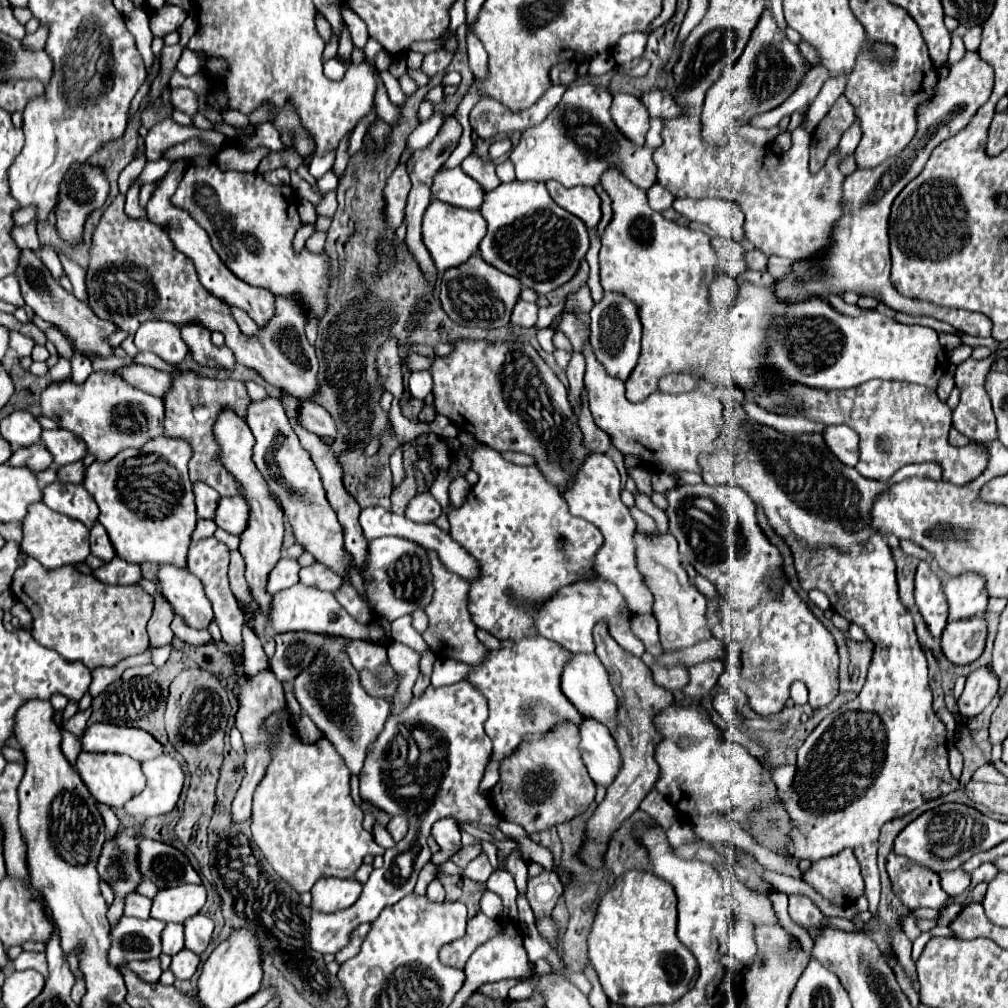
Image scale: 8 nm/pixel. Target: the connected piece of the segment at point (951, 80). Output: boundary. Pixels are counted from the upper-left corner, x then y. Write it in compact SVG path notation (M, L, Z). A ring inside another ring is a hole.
M966 52L964 58L950 66L948 76L936 82L934 96L916 110L918 128L910 144L896 156L888 158L886 162L878 164L876 168L862 168L846 176L844 180L844 198L842 208L844 216L840 218L834 230L834 246L830 248L828 256L818 260L794 262L794 272L780 278L776 282L776 294L784 300L808 300L814 294L838 294L838 292L876 292L884 298L884 302L904 314L912 316L932 316L936 320L952 324L956 330L966 332L970 336L990 336L992 322L976 312L958 312L950 308L932 306L928 302L904 298L896 292L890 282L890 240L888 240L888 216L894 198L898 192L922 172L924 164L928 162L932 150L960 132L970 118L976 114L978 104L984 104L992 92L994 84L994 70L990 64L978 58L976 52Z

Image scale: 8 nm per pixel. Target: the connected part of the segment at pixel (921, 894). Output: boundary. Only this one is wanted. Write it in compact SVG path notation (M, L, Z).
M890 852L886 858L886 870L894 892L908 908L942 908L950 898L940 888L936 872L908 860L906 856Z

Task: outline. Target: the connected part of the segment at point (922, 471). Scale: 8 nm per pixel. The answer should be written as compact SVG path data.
M935 462L927 463L915 463L912 466L904 466L906 468L906 478L910 476L924 476L924 478L930 478L930 480L940 480L942 478L942 468L940 464Z

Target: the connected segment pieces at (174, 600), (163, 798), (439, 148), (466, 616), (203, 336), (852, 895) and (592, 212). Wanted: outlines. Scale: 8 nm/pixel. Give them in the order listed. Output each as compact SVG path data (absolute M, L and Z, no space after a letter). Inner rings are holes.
M170 564L160 566L158 582L162 594L174 606L176 614L186 620L192 628L208 628L214 612L212 604L204 594L202 582L188 572L188 568L176 568Z
M162 754L142 762L142 770L148 778L148 784L144 792L140 792L124 806L126 812L134 818L150 818L172 812L186 778L182 764L168 754Z
M448 118L448 120L442 124L438 136L436 136L426 148L422 148L420 152L414 152L412 158L408 160L408 174L410 174L410 178L412 178L412 190L410 190L410 194L408 194L408 206L406 206L406 220L408 220L406 244L408 244L410 252L414 254L414 258L418 260L420 268L424 270L424 274L426 274L426 278L428 278L430 282L436 280L436 268L434 268L434 264L432 264L432 258L430 258L428 250L424 248L424 242L422 242L422 232L420 232L422 216L424 216L424 210L428 208L428 204L430 204L430 186L432 186L434 174L436 174L436 172L440 170L440 166L446 162L446 158L450 156L450 152L456 148L456 144L458 144L458 140L460 140L460 134L462 134L462 126L458 124L458 120L456 120L456 118Z
M429 551L428 557L432 562L432 574L434 574L434 598L432 602L424 608L428 618L430 618L430 626L428 630L422 634L424 642L428 644L428 648L442 658L454 658L466 664L482 664L484 656L488 654L488 648L476 638L476 626L470 620L470 612L468 612L468 582L462 576L456 576L454 572L448 572L448 568L444 568L444 564L440 562L440 558L436 556L435 551Z
M188 324L181 326L182 340L186 342L194 362L208 368L234 368L236 358L232 356L232 350L226 346L214 346L210 340L210 332L202 326Z
M850 848L814 862L804 874L804 882L837 906L852 905L864 894L860 864Z
M550 180L546 182L548 192L552 200L568 210L570 214L578 216L588 228L596 228L600 218L602 218L602 208L600 208L600 196L596 194L594 188L586 186L576 186L576 188L564 188L562 184Z

